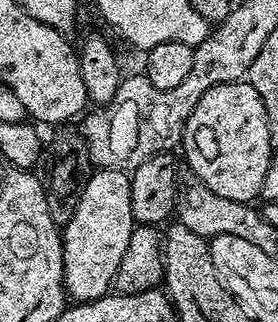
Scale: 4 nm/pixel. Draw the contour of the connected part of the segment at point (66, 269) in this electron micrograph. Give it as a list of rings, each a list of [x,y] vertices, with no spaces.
[[[94,169],[79,200],[79,208],[75,208],[75,216],[71,216],[71,220],[63,228],[61,240],[63,272],[65,273],[65,292],[70,299],[77,302],[94,302],[97,298],[110,293],[114,285],[117,269],[123,260],[123,252],[127,252],[127,240],[131,240],[131,232],[135,225],[131,212],[129,179],[130,175],[123,170]]]

